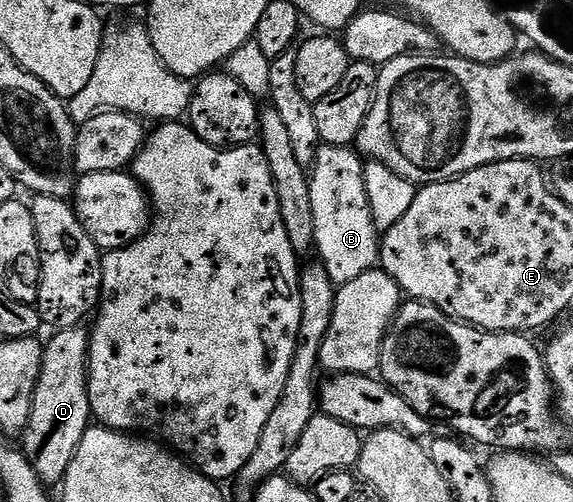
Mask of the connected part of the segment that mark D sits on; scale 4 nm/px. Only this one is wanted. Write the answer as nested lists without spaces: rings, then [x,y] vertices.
[[[85,326],[54,331],[51,339],[45,340],[42,348],[42,368],[40,381],[36,385],[36,393],[32,397],[32,409],[28,417],[28,425],[20,436],[24,454],[34,466],[34,472],[43,485],[61,484],[68,473],[68,465],[72,465],[72,457],[76,457],[76,449],[84,437],[84,433],[92,426],[90,413],[90,331]]]

